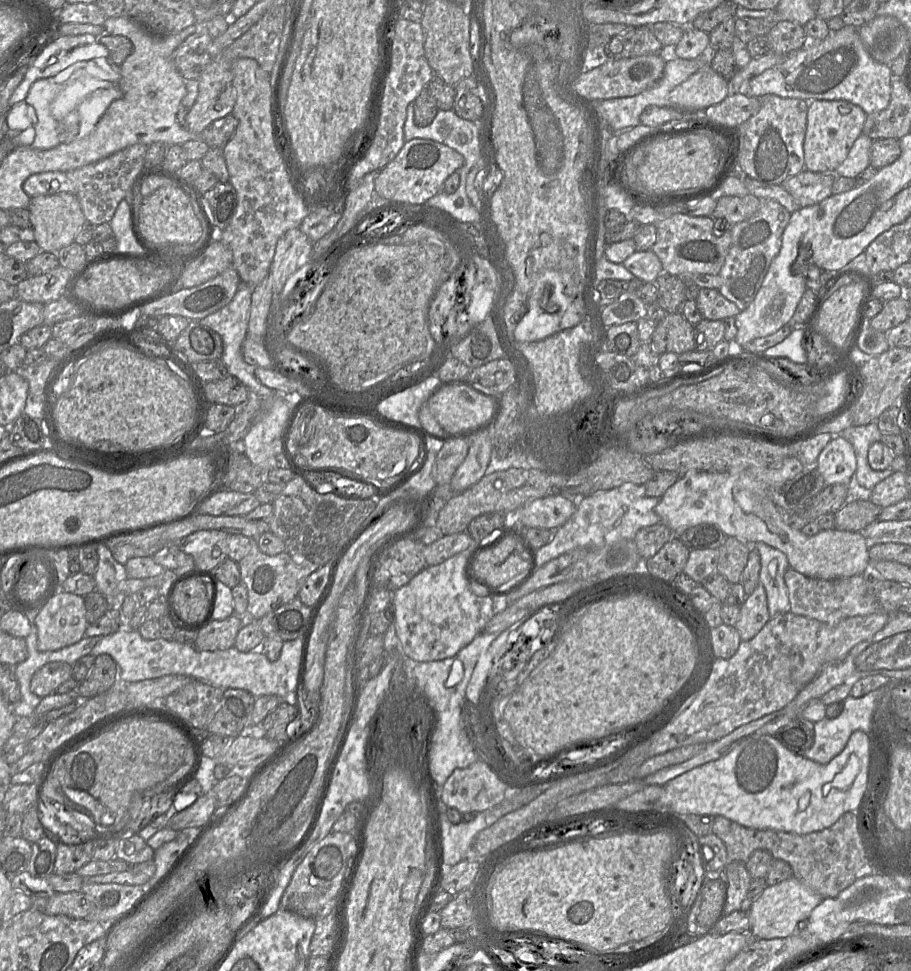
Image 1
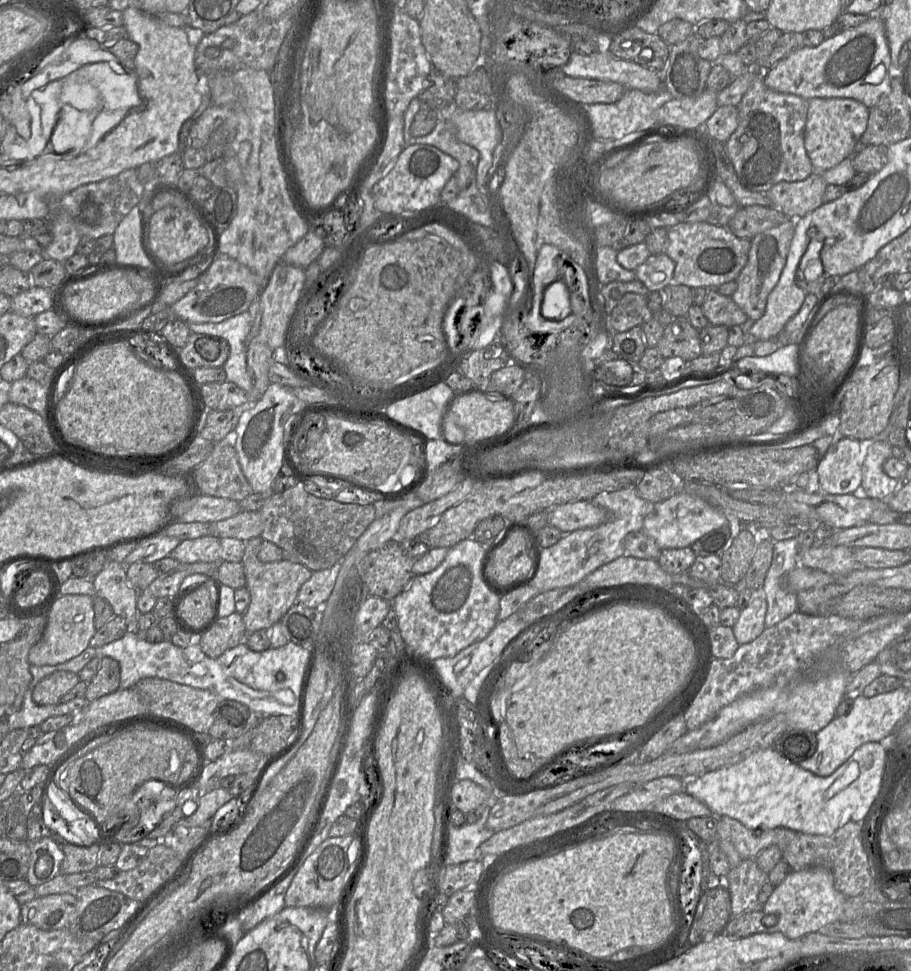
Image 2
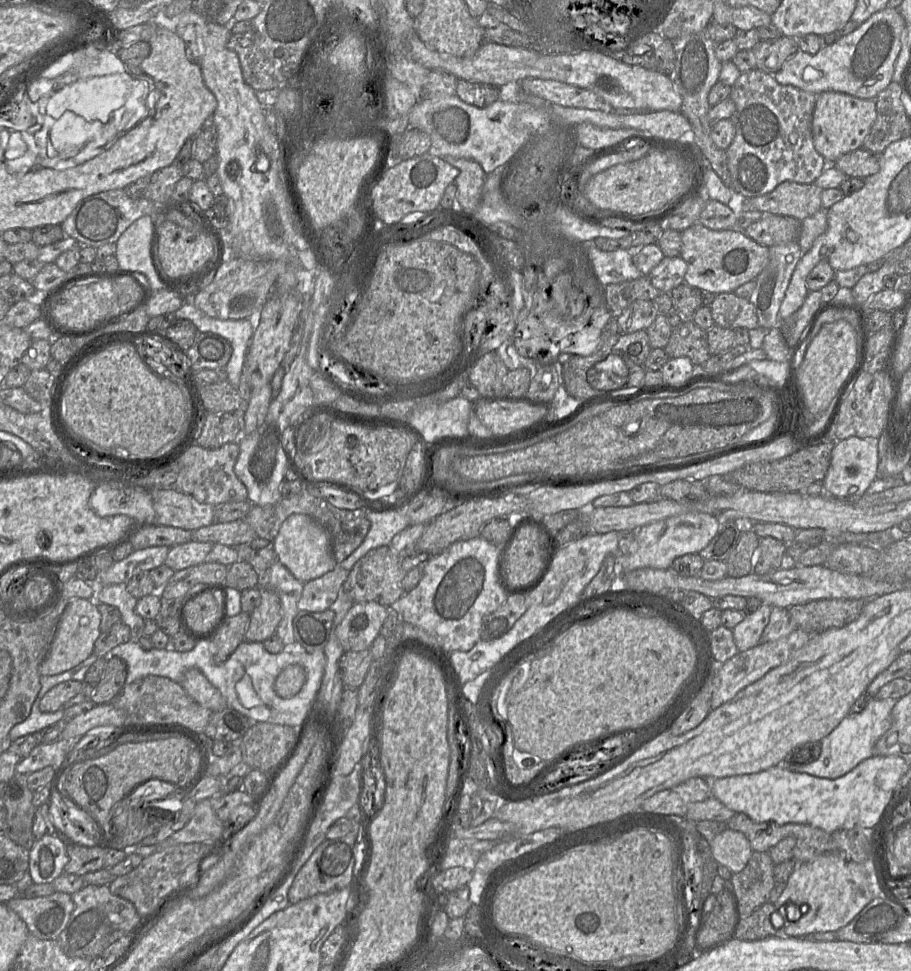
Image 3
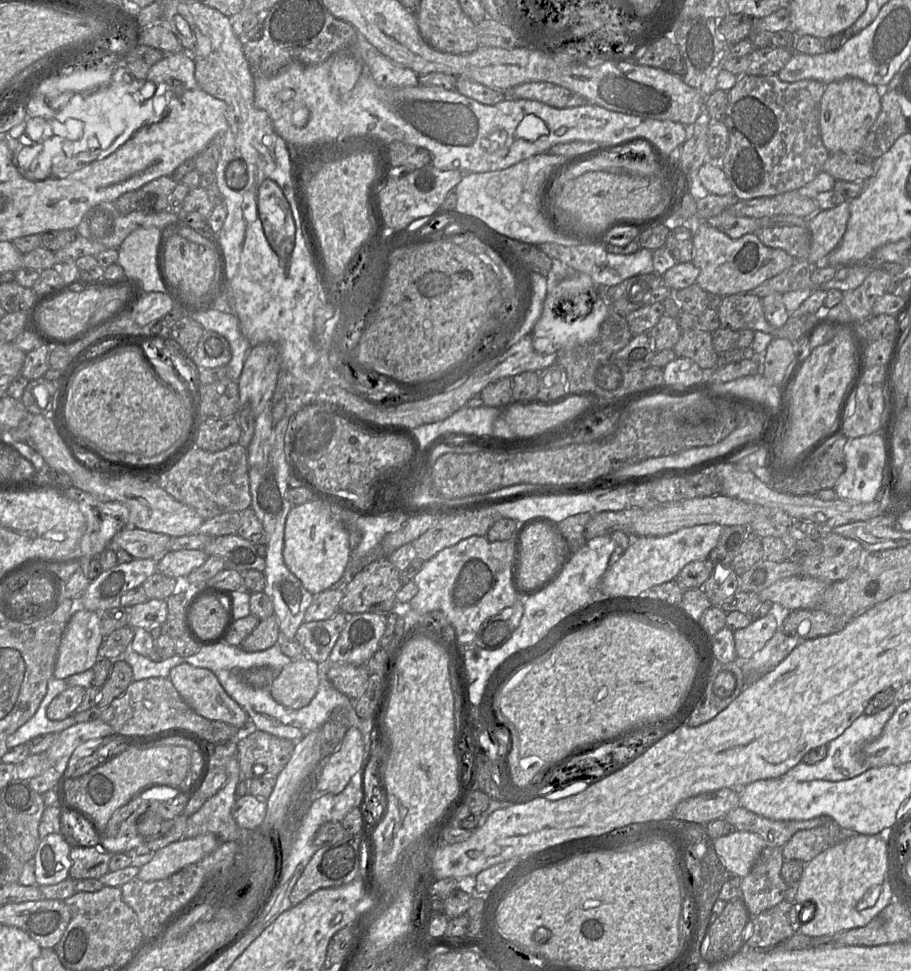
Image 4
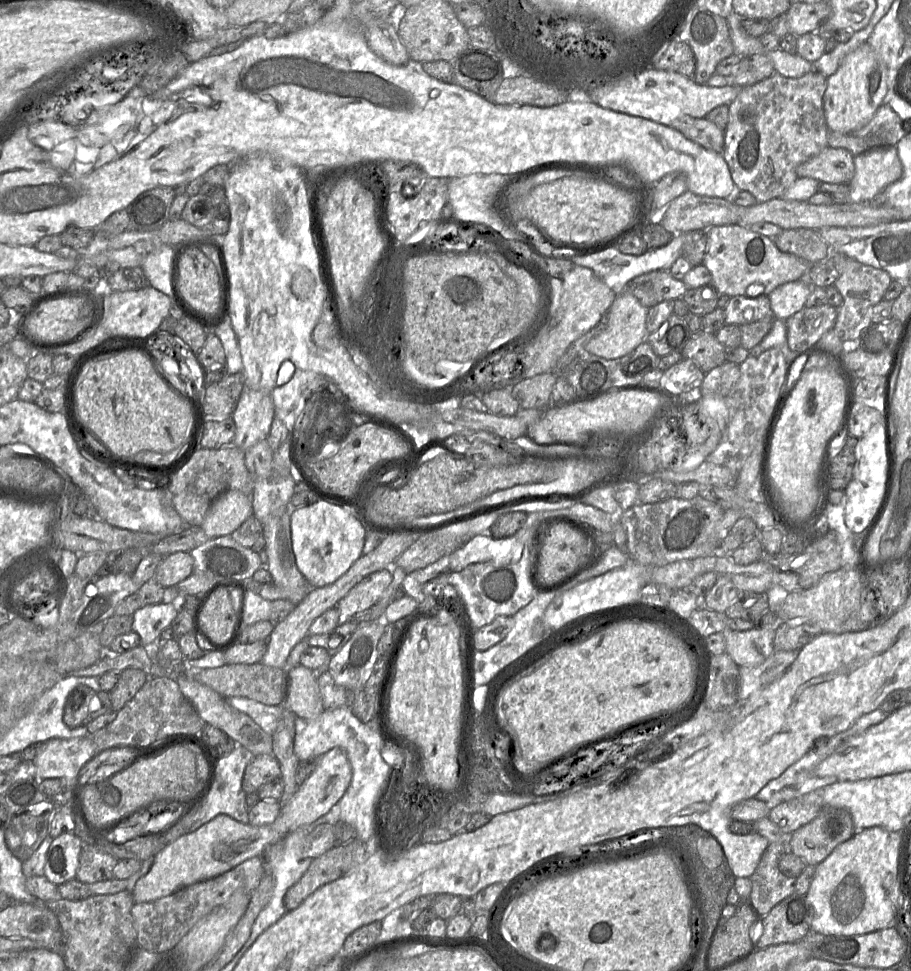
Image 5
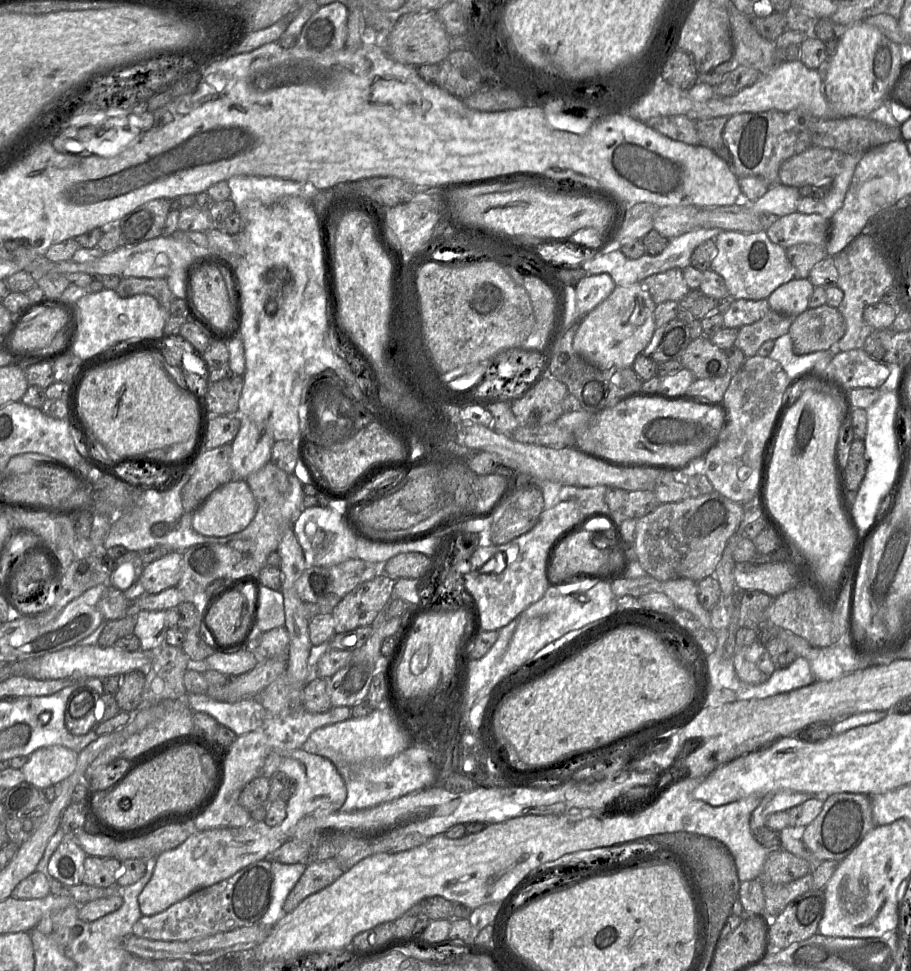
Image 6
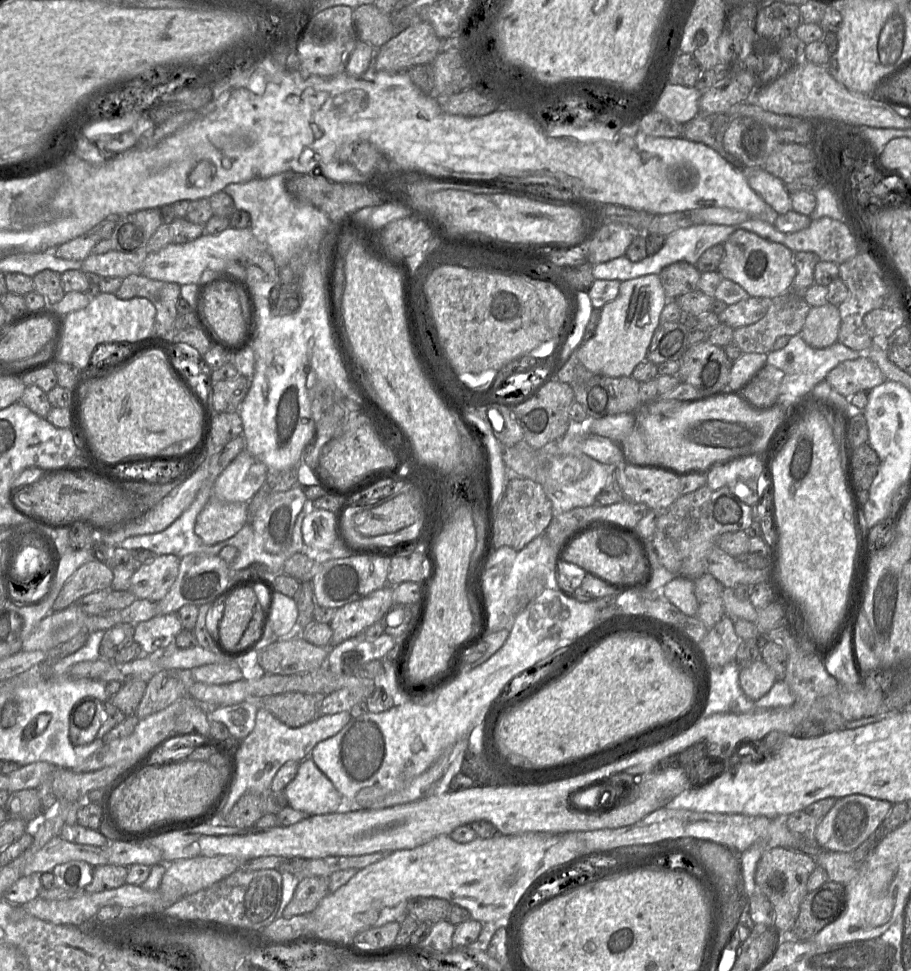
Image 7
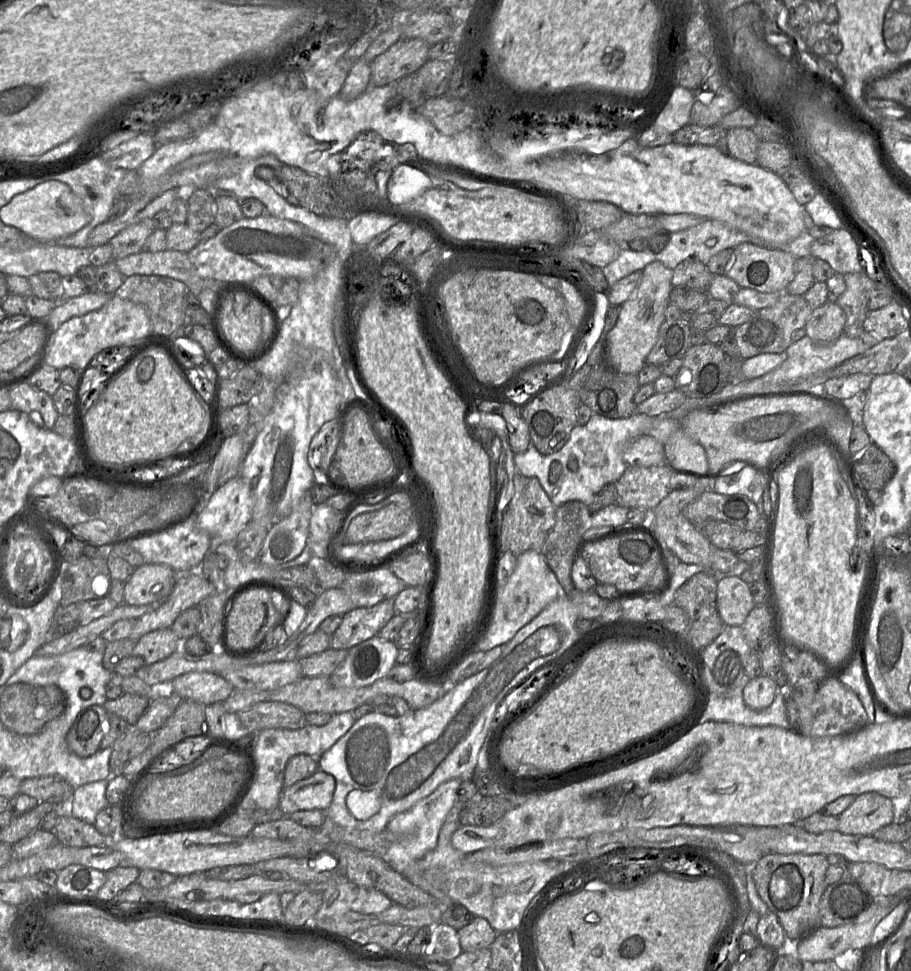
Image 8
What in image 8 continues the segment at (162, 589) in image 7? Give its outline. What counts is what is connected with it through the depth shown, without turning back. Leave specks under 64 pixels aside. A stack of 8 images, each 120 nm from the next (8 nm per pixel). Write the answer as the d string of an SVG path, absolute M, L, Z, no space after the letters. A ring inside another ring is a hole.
M144 563L124 582L124 603L142 606L164 601L176 580L177 573L170 567Z

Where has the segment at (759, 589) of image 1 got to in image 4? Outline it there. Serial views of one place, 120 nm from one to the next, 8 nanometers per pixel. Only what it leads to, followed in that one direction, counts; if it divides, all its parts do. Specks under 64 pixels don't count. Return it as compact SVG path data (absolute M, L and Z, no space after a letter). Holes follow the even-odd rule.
M774 603L766 616L752 618L747 627L734 631L735 651L738 660L747 660L760 651L774 633L782 628L782 623L790 612L782 605Z

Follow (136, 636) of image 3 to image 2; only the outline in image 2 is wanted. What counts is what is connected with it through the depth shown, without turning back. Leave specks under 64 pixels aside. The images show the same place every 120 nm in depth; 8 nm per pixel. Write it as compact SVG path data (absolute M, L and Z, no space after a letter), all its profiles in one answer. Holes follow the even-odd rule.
M108 560L103 570L93 580L95 594L107 600L115 615L137 620L142 615L137 608L139 591L132 586L126 575L126 567Z

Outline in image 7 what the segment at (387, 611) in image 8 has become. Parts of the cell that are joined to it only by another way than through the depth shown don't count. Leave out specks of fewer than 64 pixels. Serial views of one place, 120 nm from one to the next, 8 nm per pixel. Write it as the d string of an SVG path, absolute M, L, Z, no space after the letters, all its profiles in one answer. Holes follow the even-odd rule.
M393 586L375 590L365 597L338 609L330 622L332 637L330 647L354 638L367 627L378 622L393 604Z

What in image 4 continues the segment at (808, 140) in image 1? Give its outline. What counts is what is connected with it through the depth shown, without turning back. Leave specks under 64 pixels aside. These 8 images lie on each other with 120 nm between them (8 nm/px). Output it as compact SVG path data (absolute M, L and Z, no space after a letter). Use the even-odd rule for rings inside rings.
M849 78L826 84L819 105L819 132L829 153L860 151L870 127L881 110L882 89L858 78Z

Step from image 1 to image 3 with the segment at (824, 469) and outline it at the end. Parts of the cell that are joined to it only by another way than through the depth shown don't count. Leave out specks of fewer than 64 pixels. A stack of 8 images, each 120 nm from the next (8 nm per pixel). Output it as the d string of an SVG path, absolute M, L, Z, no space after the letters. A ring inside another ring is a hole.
M852 436L834 441L830 465L821 483L824 494L841 500L857 500L866 493L885 490L883 477L879 476L878 438Z

